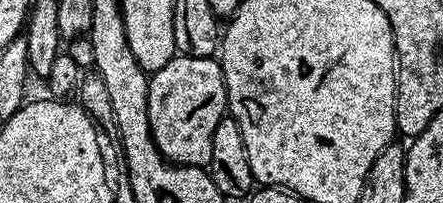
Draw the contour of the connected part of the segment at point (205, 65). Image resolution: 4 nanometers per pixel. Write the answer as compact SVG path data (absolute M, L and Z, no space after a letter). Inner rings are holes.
M174 55L163 68L157 70L155 77L156 80L165 81L165 110L161 113L156 145L172 164L197 168L208 166L212 144L209 134L215 131L227 105L225 76L220 60L213 57ZM184 117L193 118L190 121L181 121Z

